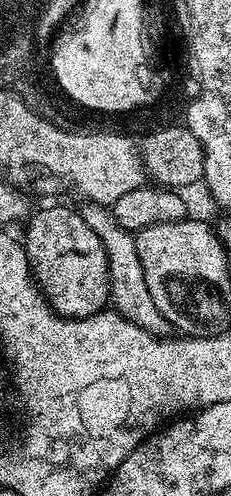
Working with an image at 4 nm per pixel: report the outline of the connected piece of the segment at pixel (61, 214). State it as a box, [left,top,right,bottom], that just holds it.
[24,205,110,319]

